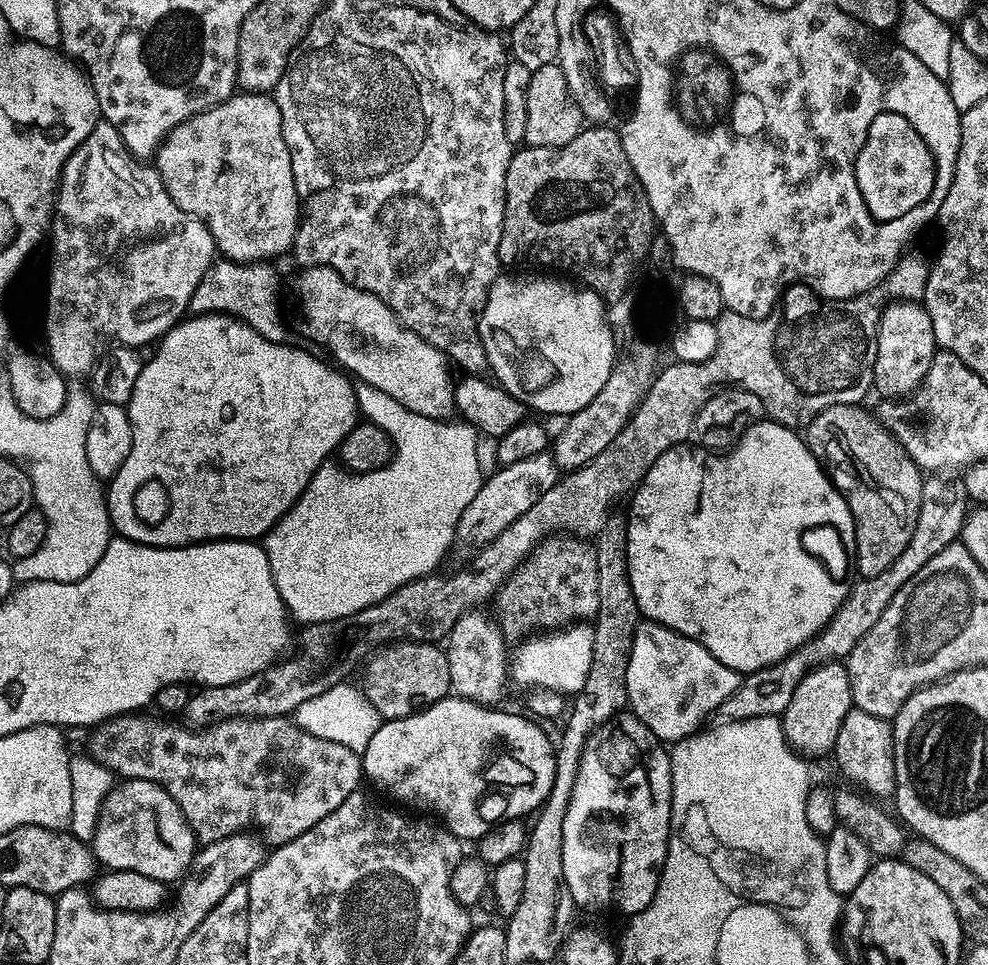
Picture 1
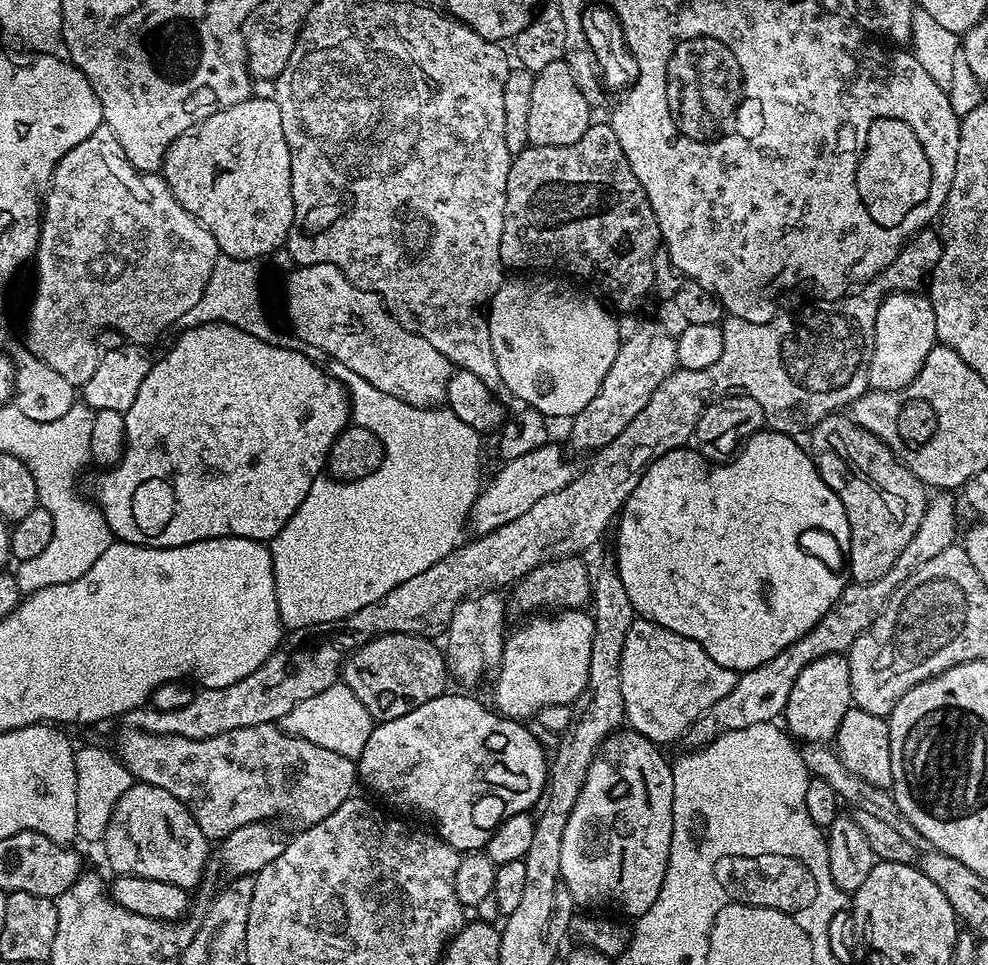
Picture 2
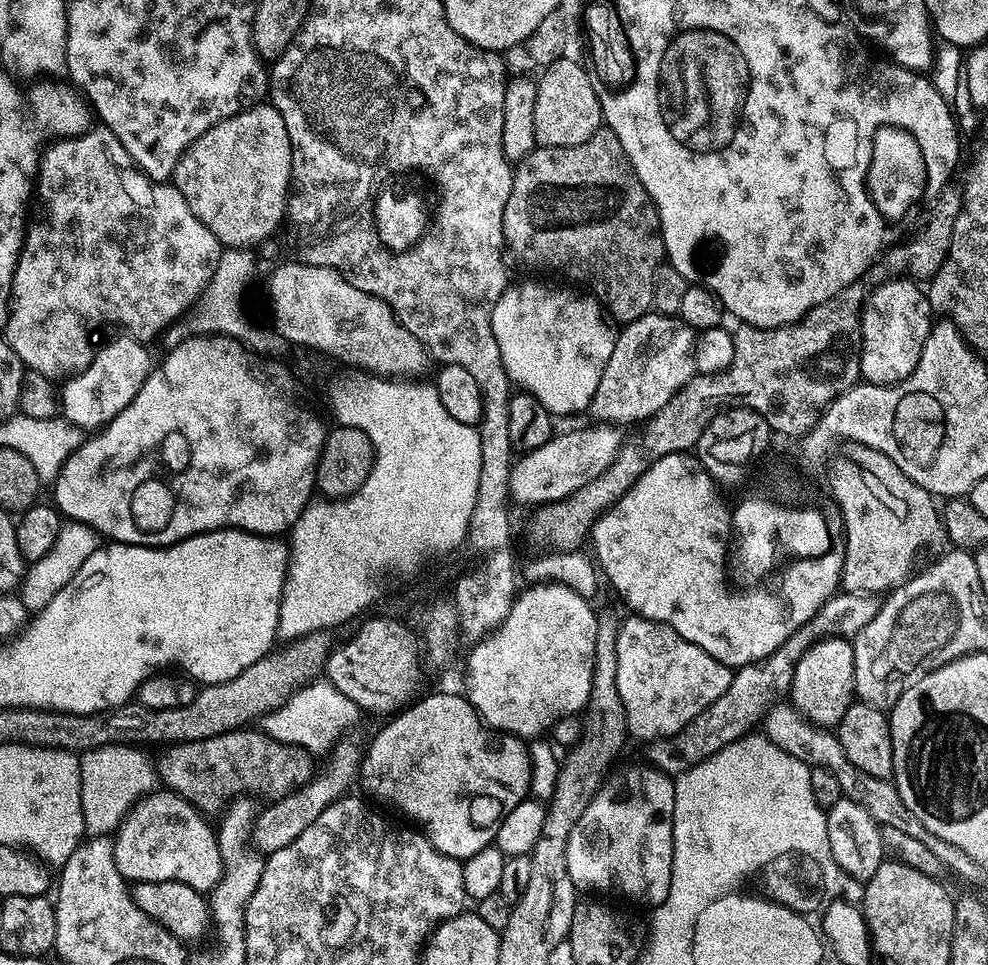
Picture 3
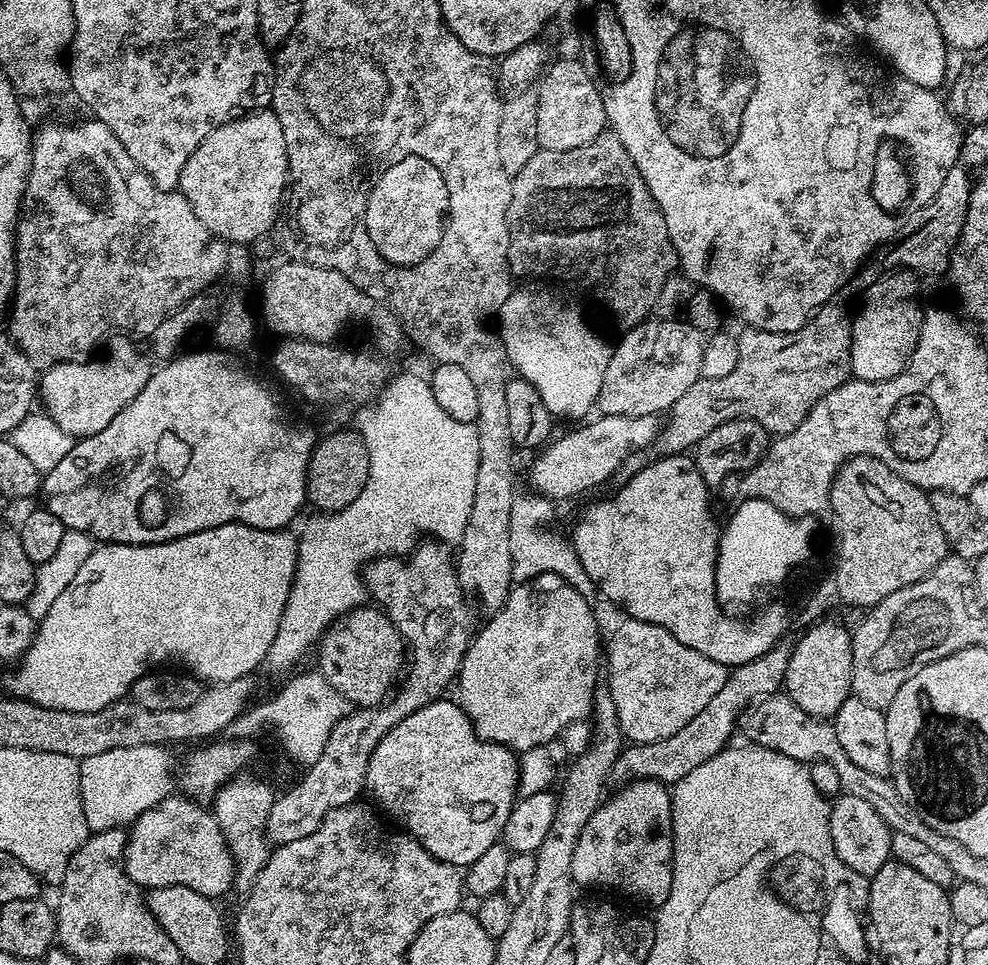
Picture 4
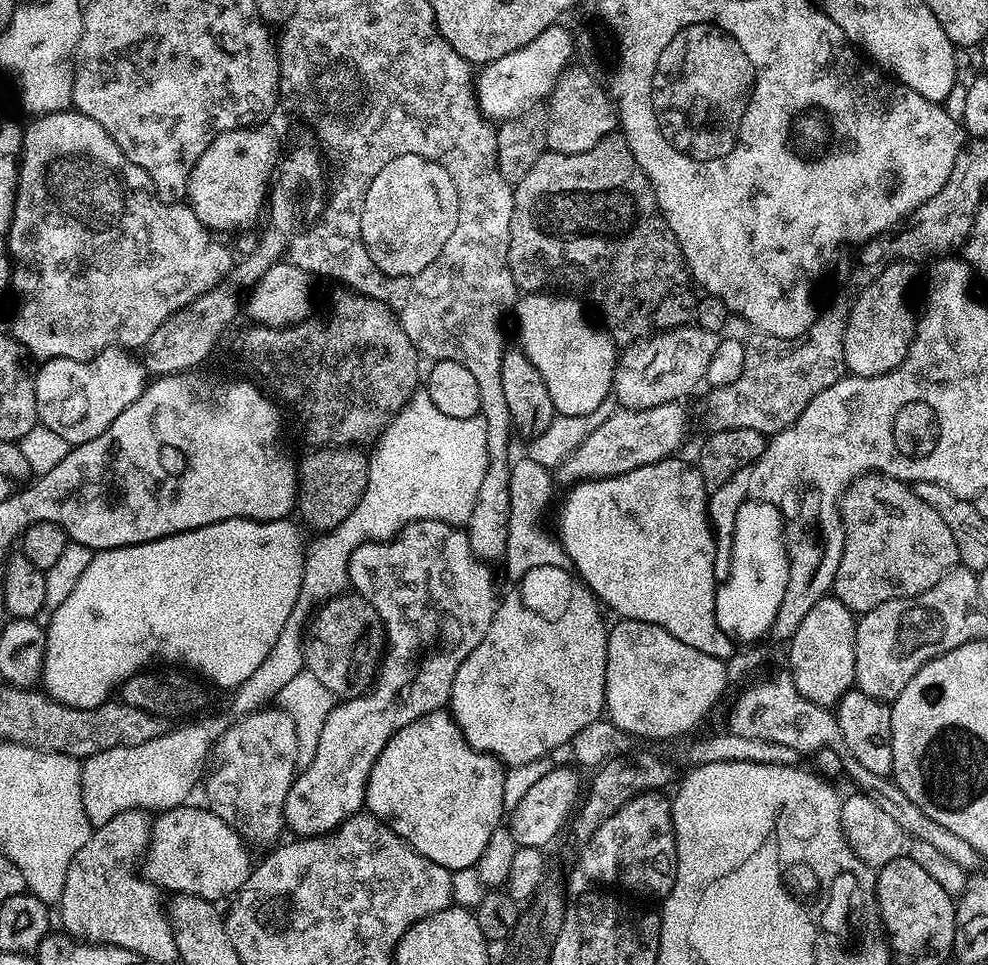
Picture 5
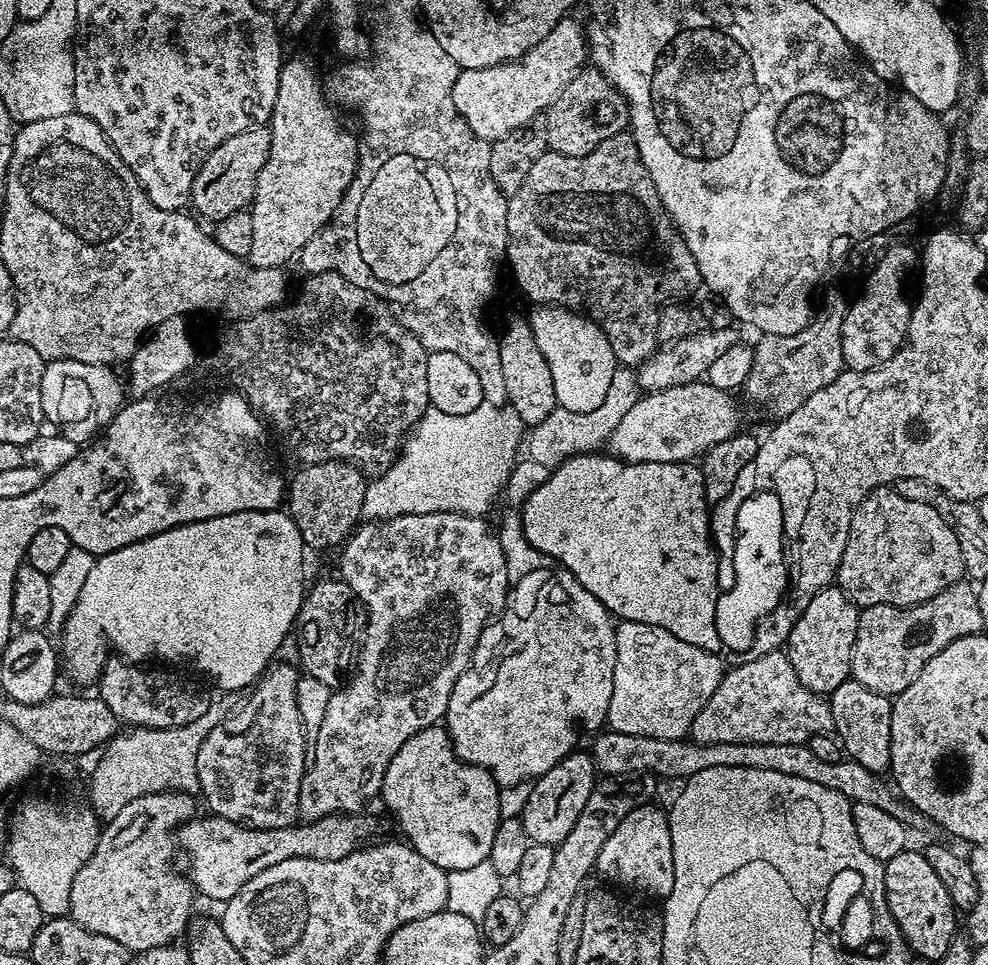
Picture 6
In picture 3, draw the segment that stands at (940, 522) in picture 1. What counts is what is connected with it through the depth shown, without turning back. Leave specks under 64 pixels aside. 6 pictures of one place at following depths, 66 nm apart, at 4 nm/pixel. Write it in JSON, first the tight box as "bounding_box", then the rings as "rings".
{"bounding_box":[647,591,881,778],"rings":[[[837,591],[836,595],[816,609],[814,618],[810,618],[810,622],[794,630],[790,638],[786,638],[782,646],[774,650],[774,654],[770,654],[765,660],[735,669],[730,686],[726,686],[726,694],[722,694],[718,702],[702,710],[702,714],[698,714],[698,718],[694,718],[678,734],[651,741],[647,745],[647,763],[675,778],[686,770],[698,766],[698,762],[718,754],[718,750],[722,750],[728,744],[749,735],[755,729],[752,727],[755,724],[757,727],[767,716],[768,711],[791,693],[794,670],[798,662],[802,662],[804,655],[820,640],[855,638],[863,628],[870,626],[870,621],[874,618],[874,614],[878,614],[881,603],[881,597],[871,592]]]}

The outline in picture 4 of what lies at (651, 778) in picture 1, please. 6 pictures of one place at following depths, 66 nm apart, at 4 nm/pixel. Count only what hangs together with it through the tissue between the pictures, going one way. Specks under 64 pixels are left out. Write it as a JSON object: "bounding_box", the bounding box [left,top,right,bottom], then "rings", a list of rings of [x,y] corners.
{"bounding_box":[572,780,672,906],"rings":[[[635,780],[610,796],[594,810],[580,832],[572,858],[573,881],[588,888],[609,888],[640,904],[658,906],[666,902],[672,885],[672,793],[657,780]]]}

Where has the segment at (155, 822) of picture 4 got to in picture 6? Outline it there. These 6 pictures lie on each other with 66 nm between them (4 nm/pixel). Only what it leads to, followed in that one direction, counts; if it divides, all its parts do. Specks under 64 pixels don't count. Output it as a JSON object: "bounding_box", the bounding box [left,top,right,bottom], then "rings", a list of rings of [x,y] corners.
{"bounding_box":[174,814,372,902],"rings":[[[203,814],[197,820],[185,819],[174,835],[179,851],[188,859],[186,876],[208,900],[226,902],[262,870],[284,862],[286,858],[344,858],[369,839],[372,828],[364,814],[337,814],[317,820],[304,820],[285,828],[248,828],[221,816]]]}

